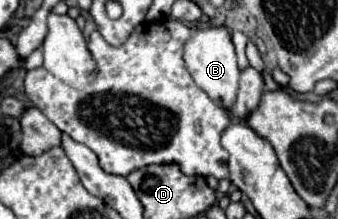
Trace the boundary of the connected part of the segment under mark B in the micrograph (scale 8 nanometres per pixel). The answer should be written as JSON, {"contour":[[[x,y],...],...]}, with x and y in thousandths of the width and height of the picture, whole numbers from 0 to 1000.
{"contour":[[[627,119],[604,137],[580,137],[568,174],[544,210],[544,274],[550,311],[568,338],[574,374],[657,493],[686,502],[698,466],[698,411],[704,411],[704,356],[710,356],[710,311],[698,292],[698,237],[680,183],[680,146],[657,119]]]}

